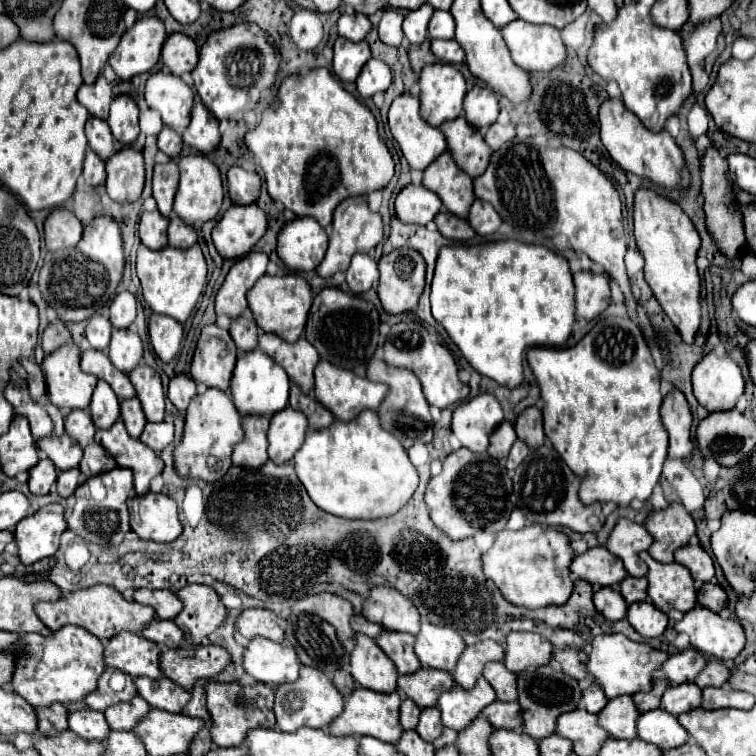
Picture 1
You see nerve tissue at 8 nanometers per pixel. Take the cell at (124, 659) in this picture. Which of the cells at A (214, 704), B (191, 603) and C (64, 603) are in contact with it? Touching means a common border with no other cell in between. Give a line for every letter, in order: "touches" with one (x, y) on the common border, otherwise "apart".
A: apart
B: apart
C: touches (120, 632)

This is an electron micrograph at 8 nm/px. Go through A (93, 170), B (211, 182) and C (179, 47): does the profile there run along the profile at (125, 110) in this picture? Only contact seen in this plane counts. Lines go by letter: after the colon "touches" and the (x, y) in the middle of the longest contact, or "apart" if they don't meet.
A: apart
B: apart
C: apart

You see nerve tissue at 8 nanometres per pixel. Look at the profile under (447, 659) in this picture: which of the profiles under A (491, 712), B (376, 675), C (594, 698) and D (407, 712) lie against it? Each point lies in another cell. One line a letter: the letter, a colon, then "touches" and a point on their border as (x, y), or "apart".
A: apart
B: apart
C: apart
D: apart

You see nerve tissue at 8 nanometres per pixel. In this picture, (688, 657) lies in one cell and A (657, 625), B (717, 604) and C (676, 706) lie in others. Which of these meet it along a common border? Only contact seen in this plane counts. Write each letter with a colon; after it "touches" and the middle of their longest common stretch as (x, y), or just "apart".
A: apart
B: apart
C: touches (682, 683)

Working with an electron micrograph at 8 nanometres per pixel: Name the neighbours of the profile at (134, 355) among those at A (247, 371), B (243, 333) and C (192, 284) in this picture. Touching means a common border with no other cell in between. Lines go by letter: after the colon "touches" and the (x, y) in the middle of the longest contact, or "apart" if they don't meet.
A: apart
B: apart
C: apart

